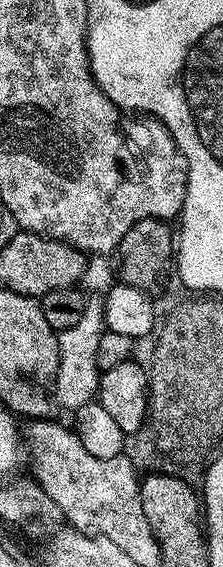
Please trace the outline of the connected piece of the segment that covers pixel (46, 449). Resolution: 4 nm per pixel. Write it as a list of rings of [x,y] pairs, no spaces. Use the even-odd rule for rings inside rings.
[[[33,419],[21,431],[25,444],[25,455],[31,458],[31,471],[34,482],[61,509],[64,520],[74,530],[84,531],[86,535],[109,537],[113,545],[128,549],[127,531],[150,532],[145,509],[141,509],[140,472],[120,454],[111,460],[93,457],[81,445],[70,426],[62,427],[55,419]]]

